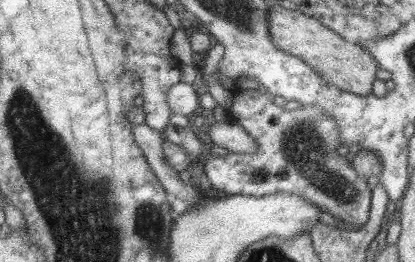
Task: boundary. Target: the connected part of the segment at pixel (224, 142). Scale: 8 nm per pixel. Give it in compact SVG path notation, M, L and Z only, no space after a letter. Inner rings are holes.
M210 120L207 134L212 144L226 148L231 152L250 153L256 149L252 138L238 124Z

